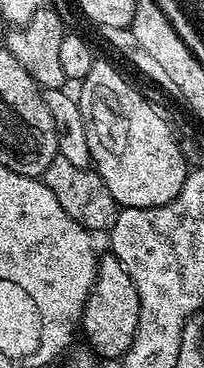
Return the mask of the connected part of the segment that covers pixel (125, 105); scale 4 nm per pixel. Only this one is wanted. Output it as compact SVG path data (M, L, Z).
M98 59L91 66L91 70L87 74L85 80L80 81L81 96L76 97L77 105L81 107L83 114L83 126L87 126L87 146L91 150L92 167L101 175L103 182L107 186L107 190L111 190L111 198L115 198L115 202L121 208L143 208L143 207L159 207L165 203L171 202L179 194L185 185L185 177L187 175L187 167L185 168L185 156L181 153L181 148L177 145L177 136L173 133L173 128L149 105L149 100L136 88L133 84L128 84L107 61Z

